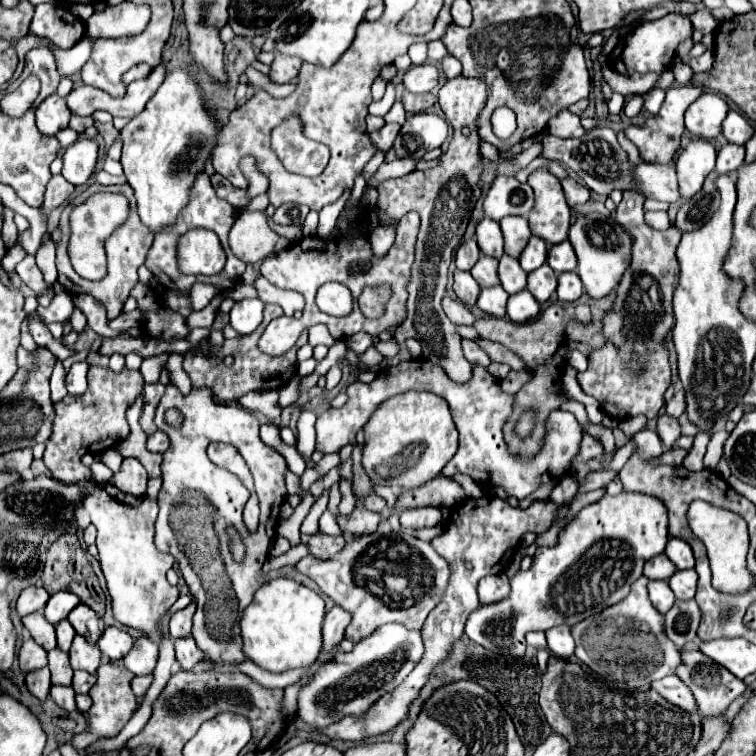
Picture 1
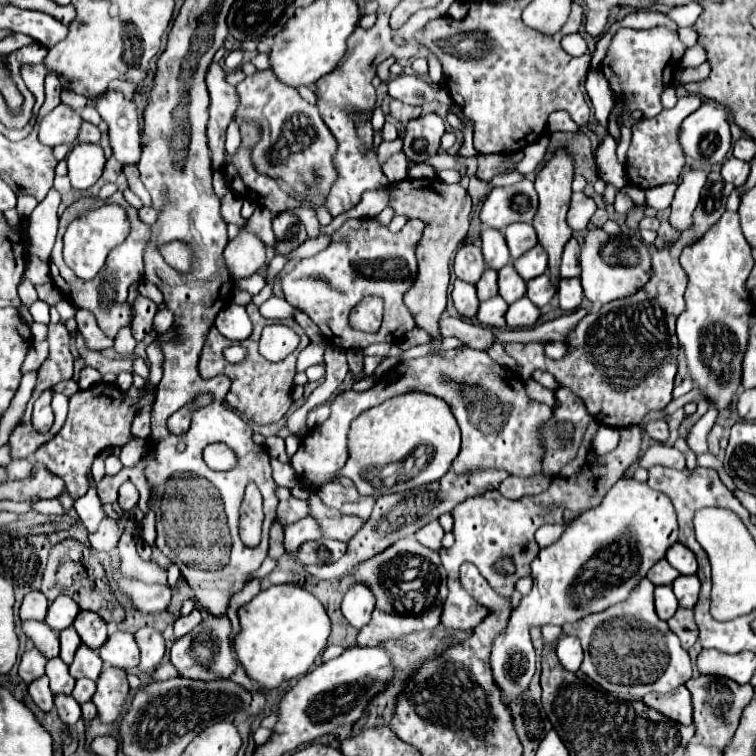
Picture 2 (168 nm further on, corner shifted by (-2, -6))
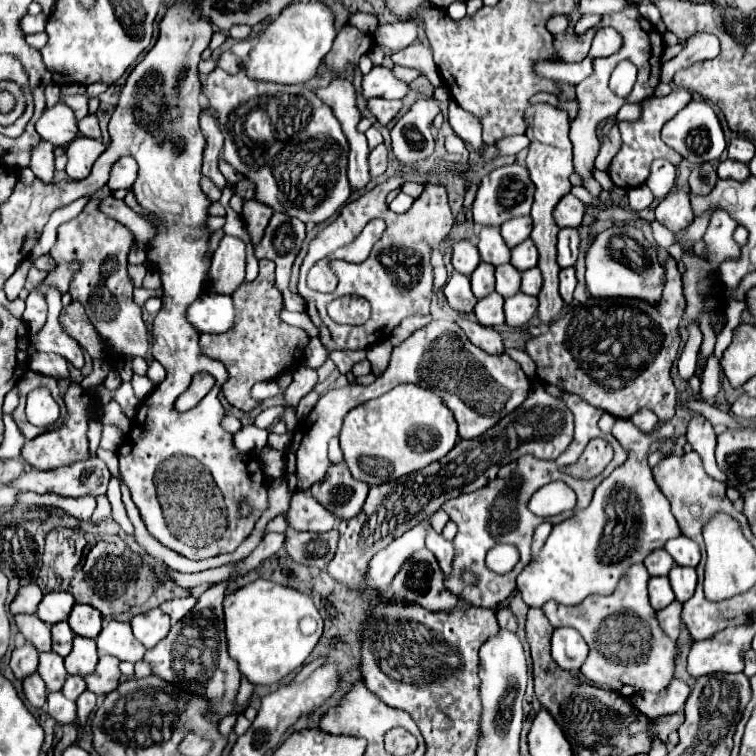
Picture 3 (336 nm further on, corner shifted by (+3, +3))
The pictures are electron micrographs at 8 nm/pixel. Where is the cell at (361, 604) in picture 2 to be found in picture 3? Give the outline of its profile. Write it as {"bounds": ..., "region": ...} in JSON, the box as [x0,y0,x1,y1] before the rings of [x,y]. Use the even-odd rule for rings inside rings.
{"bounds":[365,520,431,588],"region":[[[431,520],[419,522],[415,528],[407,530],[403,536],[393,540],[385,550],[373,556],[369,564],[369,572],[365,578],[365,584],[371,588],[387,588],[393,580],[393,576],[401,570],[401,564],[409,560],[417,550],[425,548],[425,532]]]}

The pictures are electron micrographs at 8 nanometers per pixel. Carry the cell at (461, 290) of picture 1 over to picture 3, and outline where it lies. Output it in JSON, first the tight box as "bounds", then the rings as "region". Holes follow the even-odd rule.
{"bounds":[443,272,477,314],"region":[[[453,272],[451,278],[447,280],[443,292],[445,292],[445,298],[447,298],[447,302],[453,310],[463,312],[463,314],[473,312],[473,308],[477,304],[477,298],[471,292],[471,284],[469,284],[467,276],[463,276],[459,272]]]}

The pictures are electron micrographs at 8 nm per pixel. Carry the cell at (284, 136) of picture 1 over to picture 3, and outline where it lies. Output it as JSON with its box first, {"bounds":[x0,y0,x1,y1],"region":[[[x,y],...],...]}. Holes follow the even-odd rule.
{"bounds":[201,68,351,224],"region":[[[215,68],[205,80],[201,80],[201,90],[207,96],[211,108],[215,110],[219,130],[225,136],[223,158],[255,184],[257,202],[273,208],[275,212],[279,210],[285,212],[287,216],[299,218],[301,222],[319,224],[333,218],[341,210],[341,206],[349,200],[351,194],[347,180],[349,142],[341,132],[339,120],[333,116],[333,112],[329,112],[327,104],[321,104],[321,100],[309,86],[259,82],[247,78],[243,70],[231,76],[221,68]]]}

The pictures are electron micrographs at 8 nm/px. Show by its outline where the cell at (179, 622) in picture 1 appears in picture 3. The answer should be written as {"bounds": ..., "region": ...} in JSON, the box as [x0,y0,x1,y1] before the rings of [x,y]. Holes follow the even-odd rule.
{"bounds":[161,596,197,624],"region":[[[193,596],[173,598],[173,600],[169,600],[169,602],[163,602],[163,604],[161,604],[161,610],[167,612],[169,618],[171,618],[171,622],[175,624],[175,622],[179,622],[187,612],[191,612],[191,608],[195,606],[195,602],[197,602],[197,600],[195,600]]]}

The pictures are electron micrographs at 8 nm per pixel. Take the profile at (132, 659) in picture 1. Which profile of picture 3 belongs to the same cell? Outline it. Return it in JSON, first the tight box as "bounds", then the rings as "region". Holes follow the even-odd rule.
{"bounds":[131,608,171,648],"region":[[[153,608],[145,614],[137,614],[131,620],[131,628],[135,638],[145,646],[145,648],[153,648],[157,642],[161,642],[171,624],[169,624],[169,616],[165,612],[161,612],[161,608]]]}

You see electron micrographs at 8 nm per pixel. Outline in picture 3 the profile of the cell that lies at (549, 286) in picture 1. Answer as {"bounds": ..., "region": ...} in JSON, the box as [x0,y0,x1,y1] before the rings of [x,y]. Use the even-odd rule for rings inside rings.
{"bounds":[521,268,543,296],"region":[[[531,268],[527,270],[523,276],[523,282],[521,282],[521,292],[529,294],[529,296],[537,296],[539,290],[541,290],[541,284],[543,284],[543,278],[541,278],[541,272],[539,268]]]}

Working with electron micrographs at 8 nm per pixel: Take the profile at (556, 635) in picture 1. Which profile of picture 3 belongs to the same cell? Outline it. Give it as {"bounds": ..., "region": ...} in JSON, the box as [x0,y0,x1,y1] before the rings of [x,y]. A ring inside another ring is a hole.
{"bounds":[551,628,589,670],"region":[[[557,628],[551,640],[551,656],[563,670],[579,670],[589,654],[589,646],[577,630]]]}

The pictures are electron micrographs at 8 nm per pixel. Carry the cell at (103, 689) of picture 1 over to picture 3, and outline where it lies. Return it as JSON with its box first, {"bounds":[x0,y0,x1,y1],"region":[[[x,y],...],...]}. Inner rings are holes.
{"bounds":[85,656,121,694],"region":[[[101,656],[95,672],[85,676],[87,690],[91,690],[95,694],[109,694],[109,692],[113,692],[113,688],[117,688],[119,680],[121,680],[119,660],[113,658],[113,656]]]}

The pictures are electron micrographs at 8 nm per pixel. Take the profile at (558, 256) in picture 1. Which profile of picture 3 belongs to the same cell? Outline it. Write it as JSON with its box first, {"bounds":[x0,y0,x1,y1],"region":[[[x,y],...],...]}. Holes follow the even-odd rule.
{"bounds":[557,228,579,268],"region":[[[561,228],[559,230],[559,242],[557,242],[557,264],[561,268],[569,268],[579,258],[579,228]]]}

